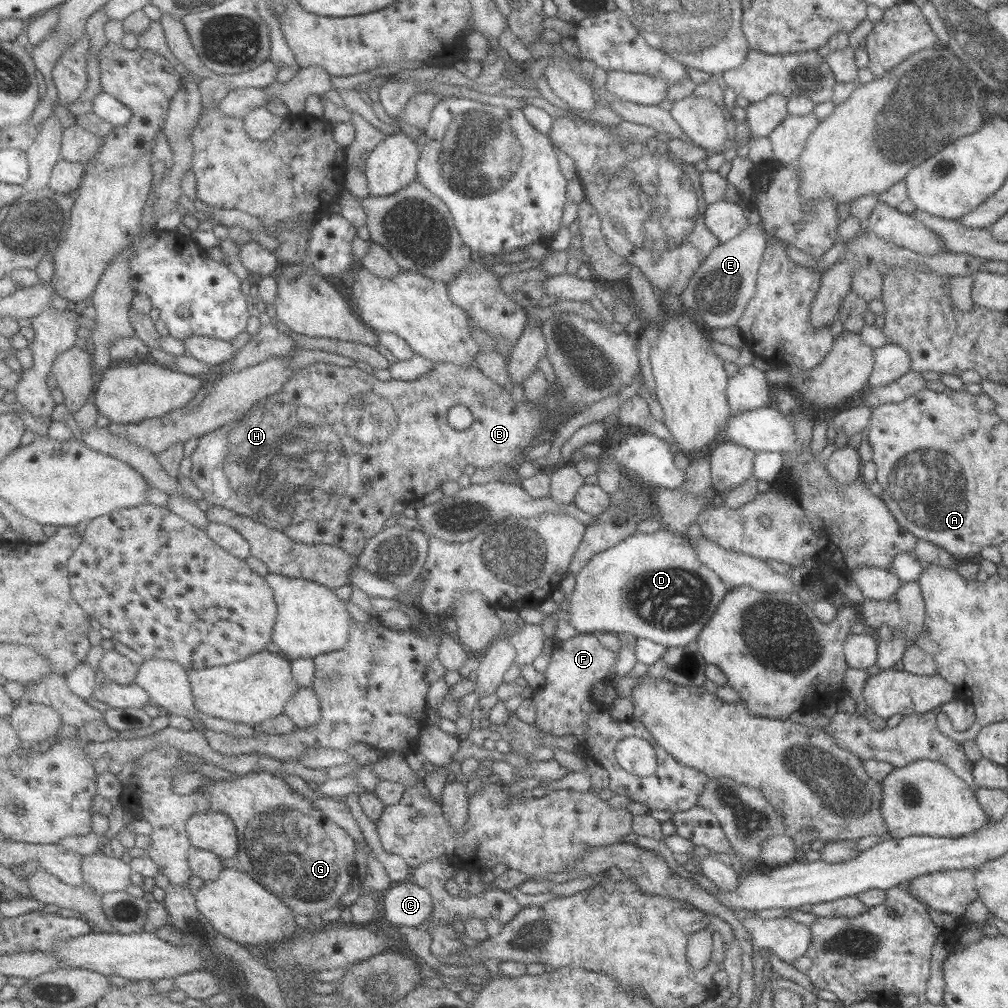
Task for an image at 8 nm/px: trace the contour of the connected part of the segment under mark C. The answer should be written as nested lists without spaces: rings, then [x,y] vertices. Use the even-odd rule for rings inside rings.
[[[412,880],[394,884],[384,895],[384,916],[388,922],[402,926],[423,926],[434,911],[432,892]]]

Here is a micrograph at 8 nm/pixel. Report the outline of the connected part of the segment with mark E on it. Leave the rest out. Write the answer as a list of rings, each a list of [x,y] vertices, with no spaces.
[[[745,225],[727,243],[714,247],[696,268],[688,286],[679,294],[682,306],[700,324],[711,330],[735,325],[756,287],[756,276],[765,251],[764,230],[757,225]]]

